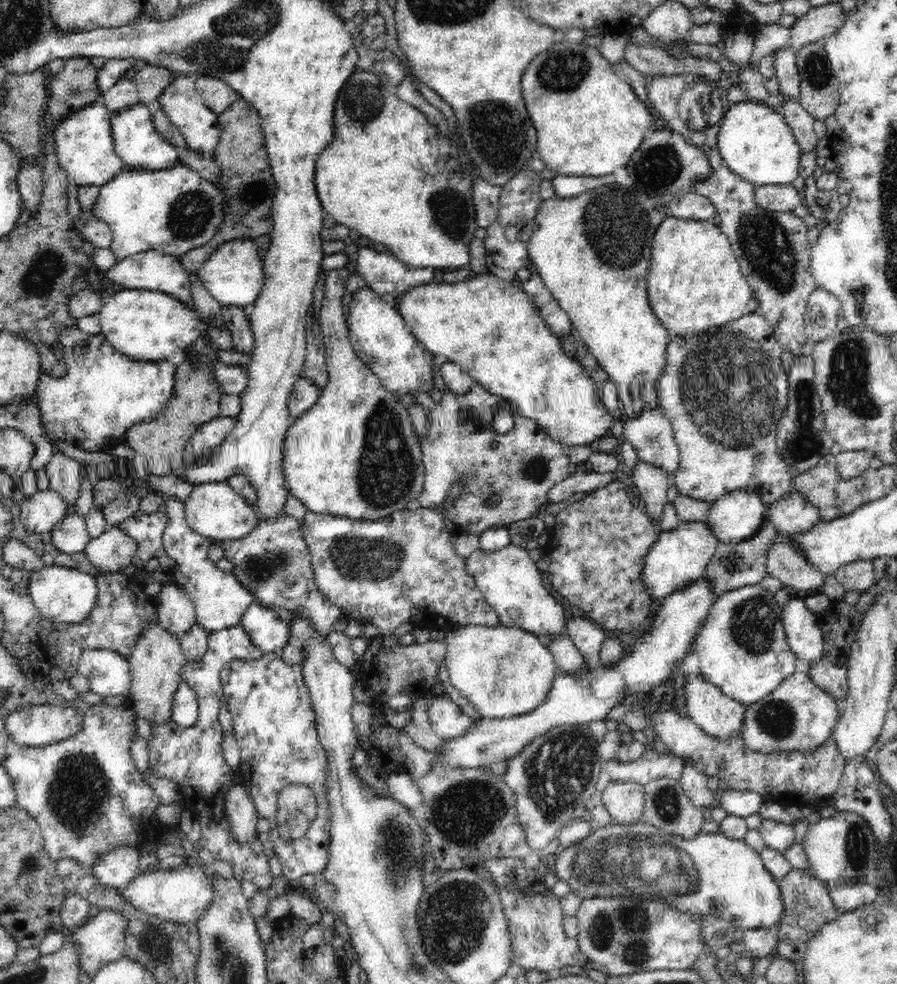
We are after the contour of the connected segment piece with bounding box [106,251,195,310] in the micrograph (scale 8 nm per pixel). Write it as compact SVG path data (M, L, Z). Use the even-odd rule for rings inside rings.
M157 251L139 253L116 262L110 270L106 270L106 276L108 280L119 284L124 289L160 291L187 304L191 310L195 310L192 293L190 293L192 282L190 275L180 265L180 257L164 255Z

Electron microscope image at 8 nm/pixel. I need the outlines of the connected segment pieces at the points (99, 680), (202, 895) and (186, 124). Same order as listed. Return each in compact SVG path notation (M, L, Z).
M108 649L84 650L77 670L90 683L91 691L108 703L110 696L129 696L129 656Z
M182 863L175 870L140 873L128 887L119 892L119 898L129 906L148 914L177 923L194 922L207 909L212 898L213 884L209 875L198 864Z
M187 75L176 76L157 101L162 111L168 115L170 122L183 134L185 148L191 152L213 157L220 140L219 118L202 102L202 97L196 90L194 78Z

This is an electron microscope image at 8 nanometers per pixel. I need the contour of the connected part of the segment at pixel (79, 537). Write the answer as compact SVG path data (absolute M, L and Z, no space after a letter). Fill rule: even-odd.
M68 504L66 517L51 530L51 543L66 554L82 552L91 539L86 531L85 518L79 516L73 504Z

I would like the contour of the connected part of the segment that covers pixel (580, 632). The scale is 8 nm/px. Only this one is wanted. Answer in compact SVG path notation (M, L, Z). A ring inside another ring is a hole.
M587 617L568 620L568 636L590 664L599 663L599 652L608 634Z

